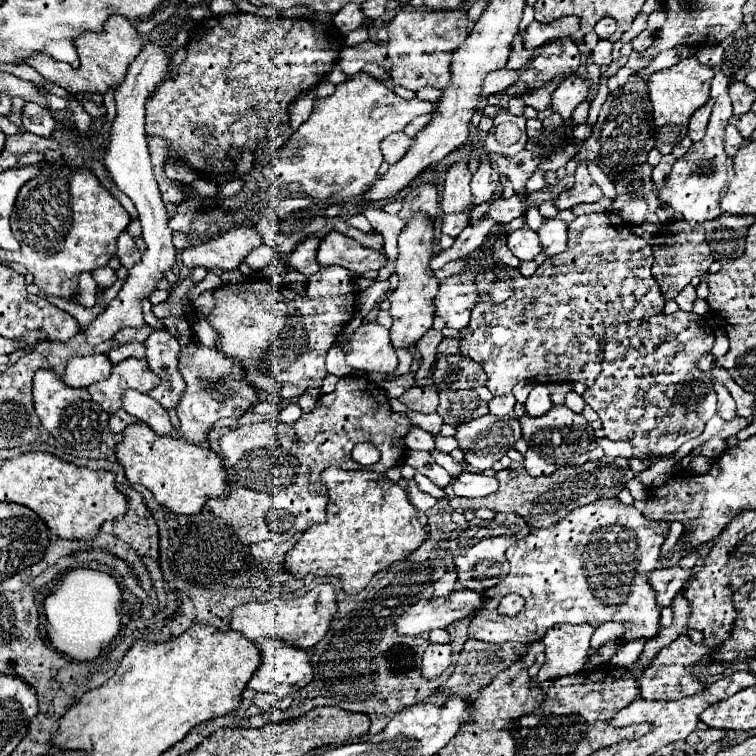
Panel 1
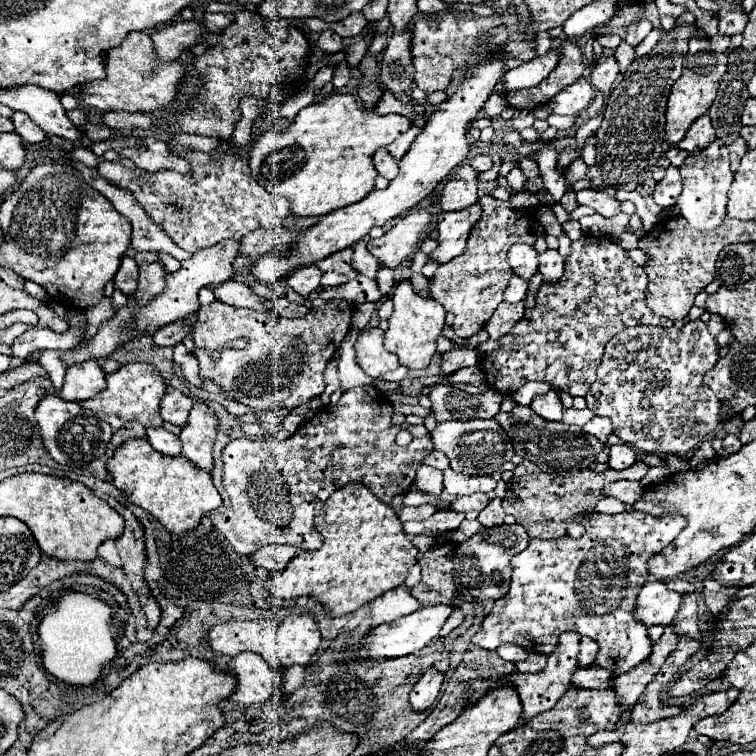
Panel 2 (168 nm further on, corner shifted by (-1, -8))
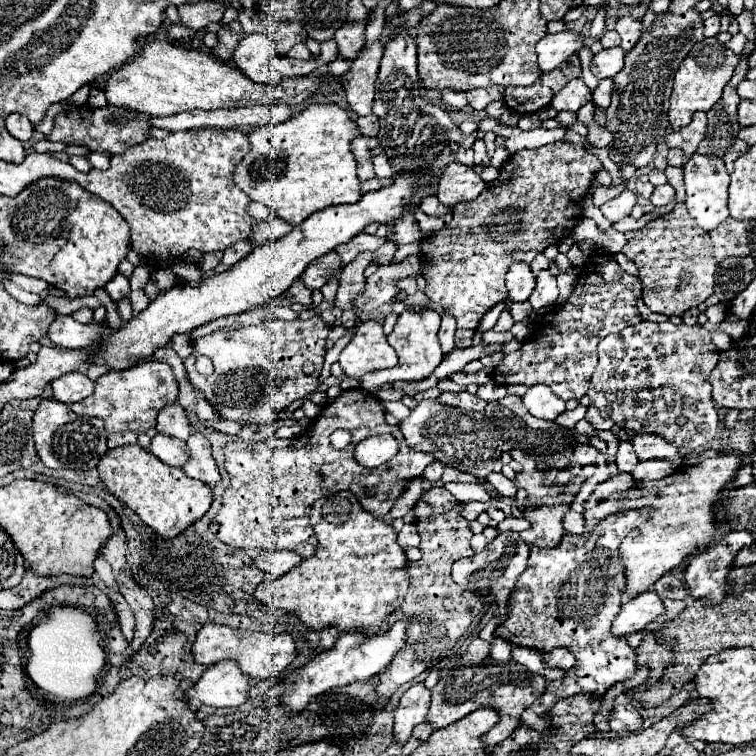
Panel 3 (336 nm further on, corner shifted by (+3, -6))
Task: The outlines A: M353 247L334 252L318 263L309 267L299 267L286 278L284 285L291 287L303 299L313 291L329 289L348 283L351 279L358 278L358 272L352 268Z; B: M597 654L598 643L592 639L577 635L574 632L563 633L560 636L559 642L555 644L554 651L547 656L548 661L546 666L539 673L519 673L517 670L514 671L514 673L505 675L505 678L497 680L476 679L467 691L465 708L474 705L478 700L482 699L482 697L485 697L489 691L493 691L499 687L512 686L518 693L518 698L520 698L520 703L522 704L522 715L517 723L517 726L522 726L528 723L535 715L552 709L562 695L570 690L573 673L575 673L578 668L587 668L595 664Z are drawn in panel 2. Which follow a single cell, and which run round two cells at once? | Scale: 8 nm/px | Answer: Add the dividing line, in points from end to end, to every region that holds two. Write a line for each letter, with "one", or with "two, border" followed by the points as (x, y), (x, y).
A: two, border (314, 266), (320, 271), (319, 289)
B: two, border (581, 636), (576, 655), (578, 667)

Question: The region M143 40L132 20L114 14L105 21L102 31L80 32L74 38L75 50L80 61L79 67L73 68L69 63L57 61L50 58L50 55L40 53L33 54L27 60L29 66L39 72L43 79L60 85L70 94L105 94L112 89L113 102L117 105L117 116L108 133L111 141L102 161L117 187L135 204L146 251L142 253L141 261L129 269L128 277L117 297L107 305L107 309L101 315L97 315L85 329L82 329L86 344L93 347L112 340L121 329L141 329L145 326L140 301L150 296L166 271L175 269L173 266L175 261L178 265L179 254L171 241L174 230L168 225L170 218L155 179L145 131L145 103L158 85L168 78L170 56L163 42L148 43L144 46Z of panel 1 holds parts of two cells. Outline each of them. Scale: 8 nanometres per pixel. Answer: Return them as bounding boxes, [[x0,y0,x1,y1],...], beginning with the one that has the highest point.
[[27,15,144,94],[82,42,179,347]]

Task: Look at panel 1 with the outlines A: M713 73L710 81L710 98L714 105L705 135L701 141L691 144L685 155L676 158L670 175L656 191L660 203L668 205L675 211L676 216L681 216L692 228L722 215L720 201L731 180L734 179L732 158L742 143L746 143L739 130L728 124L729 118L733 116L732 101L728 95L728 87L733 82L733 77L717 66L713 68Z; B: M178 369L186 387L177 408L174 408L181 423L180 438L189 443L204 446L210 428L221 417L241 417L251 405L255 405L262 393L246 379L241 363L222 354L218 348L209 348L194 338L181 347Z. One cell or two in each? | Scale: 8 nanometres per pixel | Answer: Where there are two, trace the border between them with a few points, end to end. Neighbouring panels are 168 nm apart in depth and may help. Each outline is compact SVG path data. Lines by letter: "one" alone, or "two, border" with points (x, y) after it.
A: two, border (727, 123), (723, 135), (723, 147), (731, 158)
B: one

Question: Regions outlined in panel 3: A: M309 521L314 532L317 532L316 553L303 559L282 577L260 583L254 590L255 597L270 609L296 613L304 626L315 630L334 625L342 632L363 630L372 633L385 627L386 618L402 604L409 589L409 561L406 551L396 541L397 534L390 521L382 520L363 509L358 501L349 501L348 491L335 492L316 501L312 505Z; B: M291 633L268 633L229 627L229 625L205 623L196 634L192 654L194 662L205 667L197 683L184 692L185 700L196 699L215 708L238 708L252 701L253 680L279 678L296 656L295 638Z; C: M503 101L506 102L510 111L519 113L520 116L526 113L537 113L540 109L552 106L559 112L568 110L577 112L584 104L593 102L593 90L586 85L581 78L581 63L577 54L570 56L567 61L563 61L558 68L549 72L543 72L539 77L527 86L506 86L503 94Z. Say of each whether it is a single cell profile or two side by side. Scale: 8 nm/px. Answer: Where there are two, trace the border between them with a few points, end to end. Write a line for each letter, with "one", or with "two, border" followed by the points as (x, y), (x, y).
A: one
B: two, border (205, 667), (223, 658), (230, 658), (235, 660), (252, 680)
C: two, border (580, 76), (568, 80), (553, 95), (549, 102), (550, 105)

